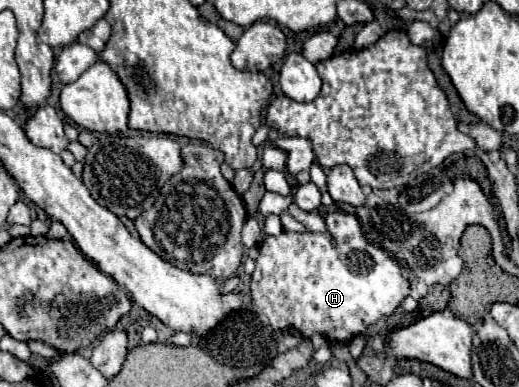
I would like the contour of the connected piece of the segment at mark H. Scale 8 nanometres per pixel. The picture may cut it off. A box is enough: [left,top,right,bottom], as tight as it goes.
[251,212,409,342]

